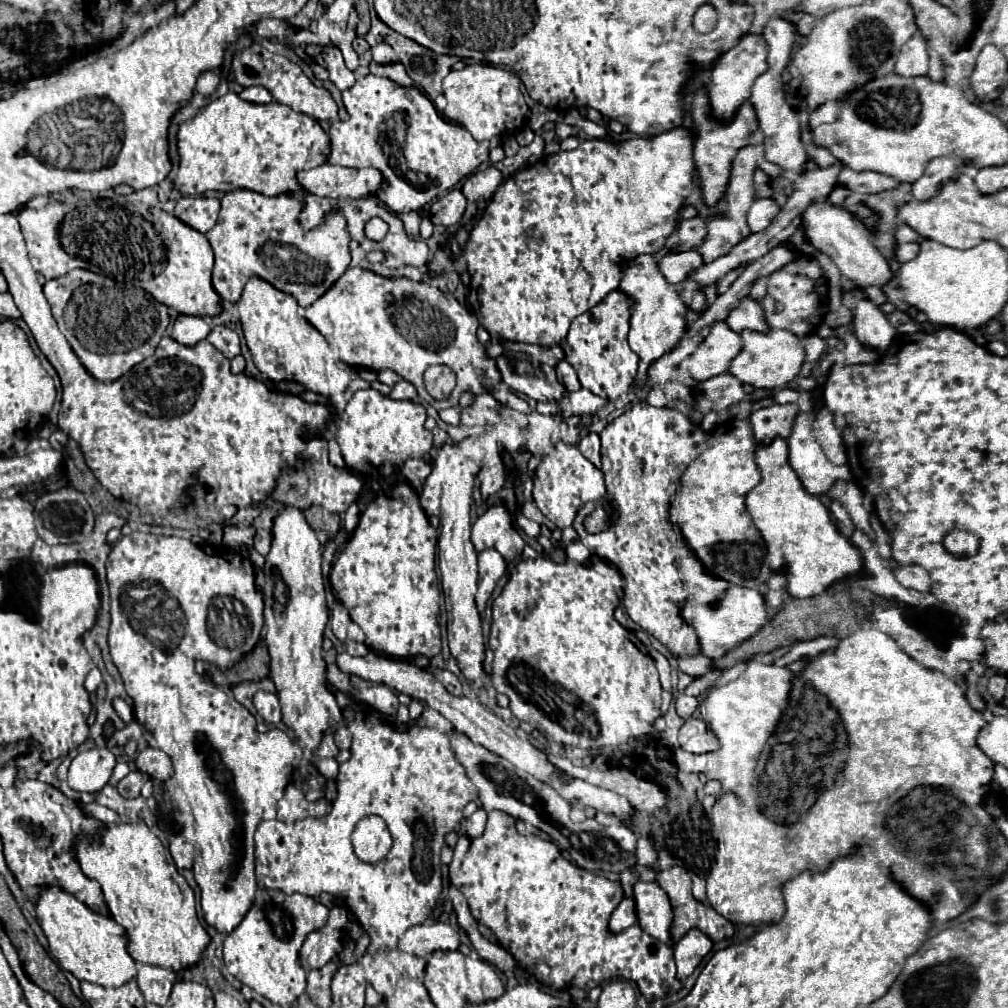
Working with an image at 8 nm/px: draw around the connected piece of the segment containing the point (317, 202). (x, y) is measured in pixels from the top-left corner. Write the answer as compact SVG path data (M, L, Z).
M306 195L306 199L304 199L304 209L302 209L302 213L300 213L300 223L302 223L302 227L312 229L312 227L320 225L320 221L324 221L324 217L326 217L332 209L338 209L338 207L340 207L338 201Z

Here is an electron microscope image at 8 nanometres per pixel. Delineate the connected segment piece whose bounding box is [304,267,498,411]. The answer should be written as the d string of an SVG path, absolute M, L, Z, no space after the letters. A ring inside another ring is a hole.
M348 267L324 297L304 309L304 319L326 337L332 351L349 368L390 369L412 383L420 399L436 411L458 407L462 393L478 393L478 387L484 389L490 383L498 383L498 373L484 355L484 345L476 339L476 315L452 295L428 283L416 283L408 277L384 277L364 267ZM434 363L446 365L456 373L458 383L444 401L432 399L422 385L422 373Z

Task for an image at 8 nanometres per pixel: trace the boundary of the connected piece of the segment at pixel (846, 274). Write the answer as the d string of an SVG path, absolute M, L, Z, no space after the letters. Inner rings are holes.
M812 203L802 213L802 235L808 245L812 245L814 251L822 253L824 257L832 259L844 281L856 281L856 285L878 285L882 287L892 279L892 271L888 267L888 261L882 257L882 253L872 245L866 231L856 225L852 215L846 209L840 207L824 207L822 203Z

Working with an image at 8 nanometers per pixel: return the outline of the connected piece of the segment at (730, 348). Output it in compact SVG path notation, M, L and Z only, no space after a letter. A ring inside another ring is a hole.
M714 323L701 343L694 345L691 338L684 345L692 350L681 361L689 365L690 377L694 381L706 381L708 377L726 371L728 361L732 361L740 349L740 335L728 329L724 323Z

